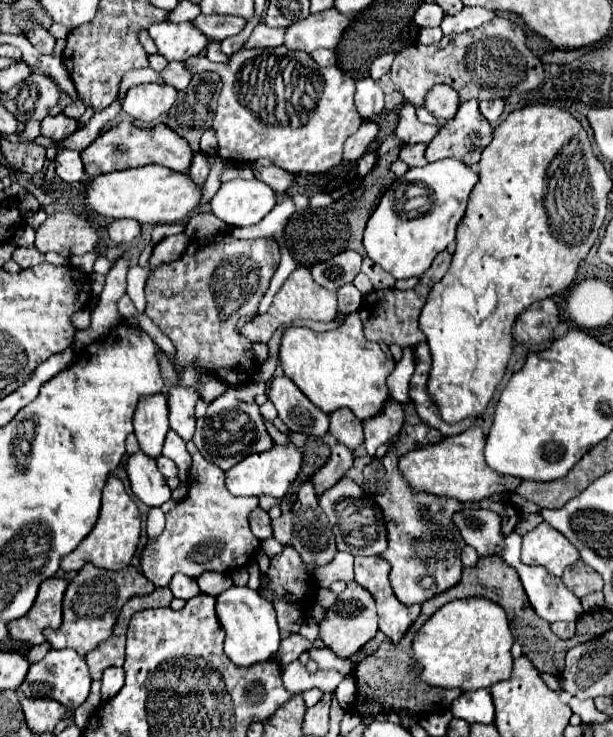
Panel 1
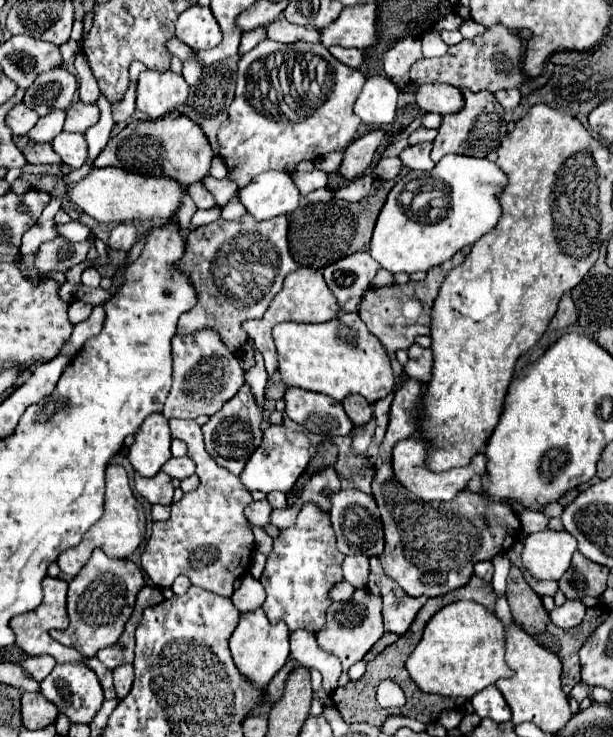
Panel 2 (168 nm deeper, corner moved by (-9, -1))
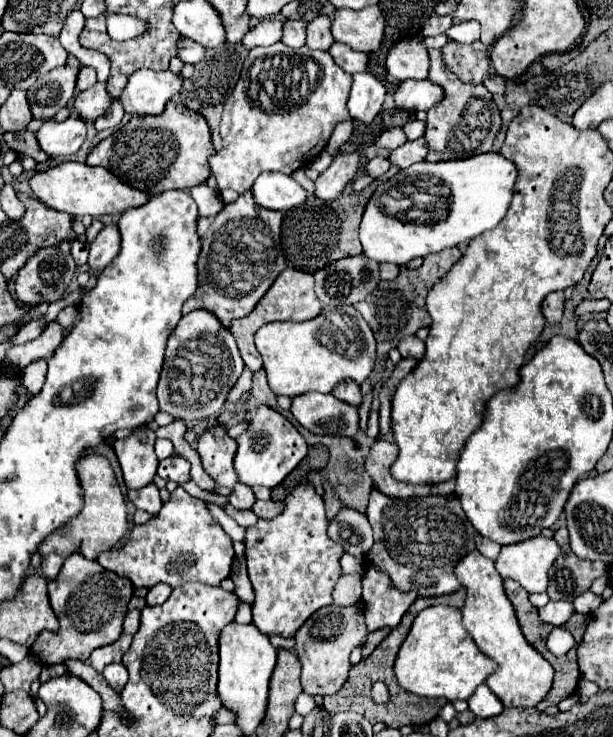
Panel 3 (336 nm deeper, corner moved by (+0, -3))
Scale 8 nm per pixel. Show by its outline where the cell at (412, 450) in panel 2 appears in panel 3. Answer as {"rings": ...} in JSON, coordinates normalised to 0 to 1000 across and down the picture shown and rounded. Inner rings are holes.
{"rings":[[[615,596],[612,604],[605,607],[602,620],[595,623],[595,634],[612,655],[612,661],[635,672],[635,674],[677,674],[677,672],[700,672],[706,658],[670,658],[670,655],[654,655],[638,645],[638,631],[644,628],[651,615],[651,607],[644,601],[631,601],[625,596]]]}

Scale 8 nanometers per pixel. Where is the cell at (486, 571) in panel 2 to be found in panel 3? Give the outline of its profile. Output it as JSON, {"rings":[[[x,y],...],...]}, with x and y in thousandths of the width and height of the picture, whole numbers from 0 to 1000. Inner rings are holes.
{"rings":[[[772,748],[768,753],[755,756],[755,761],[742,769],[742,780],[749,791],[762,799],[762,815],[752,826],[755,848],[775,867],[778,878],[814,902],[811,910],[794,919],[798,935],[817,948],[824,959],[876,959],[876,954],[883,954],[899,935],[905,908],[853,864],[837,821],[821,802],[821,786],[811,777],[808,764],[788,756],[781,748]]]}

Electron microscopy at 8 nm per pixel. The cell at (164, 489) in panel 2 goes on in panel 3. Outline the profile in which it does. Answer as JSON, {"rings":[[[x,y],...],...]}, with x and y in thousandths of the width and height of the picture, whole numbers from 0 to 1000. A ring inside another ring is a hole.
{"rings":[[[243,655],[243,658],[230,661],[230,664],[210,666],[207,674],[223,691],[237,691],[237,693],[243,693],[250,699],[256,699],[259,691],[263,691],[263,672],[259,672],[259,664],[256,664],[253,655]]]}

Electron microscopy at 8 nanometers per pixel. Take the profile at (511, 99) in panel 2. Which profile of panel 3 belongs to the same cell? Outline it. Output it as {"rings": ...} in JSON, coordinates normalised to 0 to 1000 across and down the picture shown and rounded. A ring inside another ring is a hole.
{"rings":[[[808,99],[801,102],[801,107],[791,107],[788,115],[794,118],[794,123],[801,129],[824,129],[824,107],[814,104],[814,102],[808,102]]]}

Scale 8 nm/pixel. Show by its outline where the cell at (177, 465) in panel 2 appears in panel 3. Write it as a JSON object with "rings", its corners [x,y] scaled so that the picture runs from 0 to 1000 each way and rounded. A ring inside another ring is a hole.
{"rings":[[[279,617],[269,626],[259,626],[259,636],[256,645],[269,653],[285,653],[285,655],[302,655],[308,653],[308,628],[299,620]]]}

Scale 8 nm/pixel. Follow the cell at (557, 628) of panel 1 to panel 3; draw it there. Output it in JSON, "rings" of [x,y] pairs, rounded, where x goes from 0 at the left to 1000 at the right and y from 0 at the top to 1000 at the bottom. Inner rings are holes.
{"rings":[[[896,815],[889,824],[879,826],[879,837],[905,851],[915,851],[928,843],[928,837],[938,832],[938,824],[931,815]]]}

